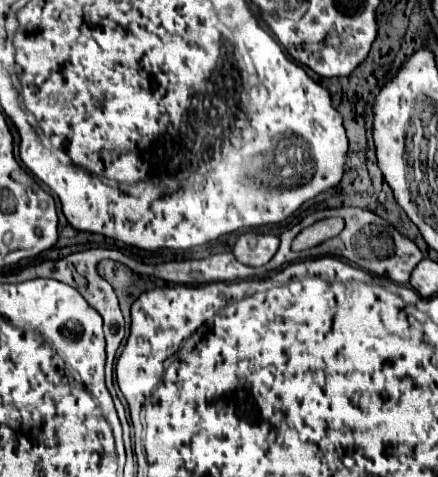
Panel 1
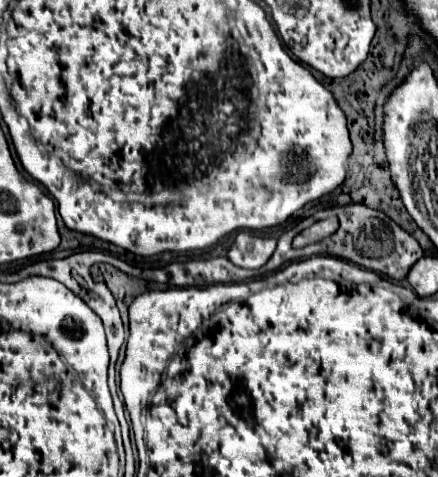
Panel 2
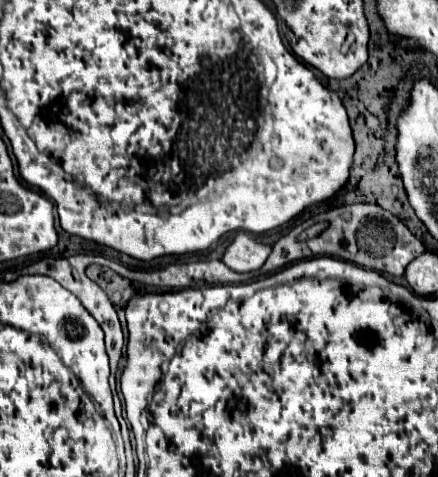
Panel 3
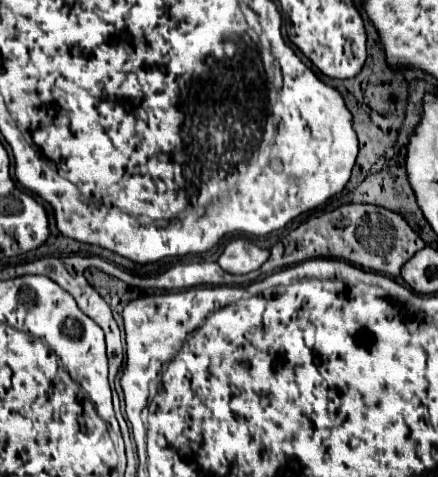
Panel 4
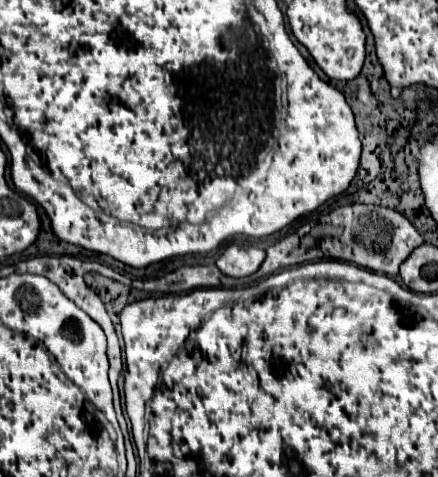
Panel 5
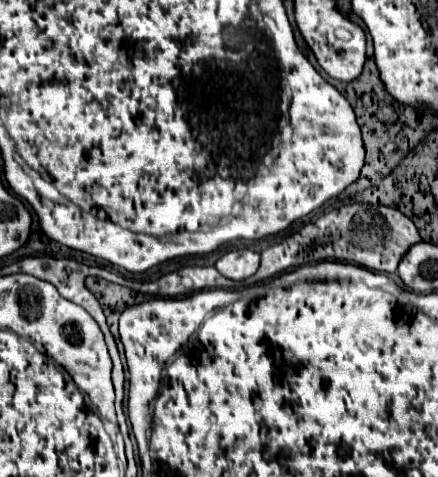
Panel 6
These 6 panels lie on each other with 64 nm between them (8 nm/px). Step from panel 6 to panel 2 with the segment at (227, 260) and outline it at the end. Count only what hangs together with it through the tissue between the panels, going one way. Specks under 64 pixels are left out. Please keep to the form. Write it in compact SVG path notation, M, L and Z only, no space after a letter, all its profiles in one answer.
M238 232L234 244L228 250L228 260L246 270L262 268L264 262L272 256L276 248L276 240L272 238L260 238L252 232Z

